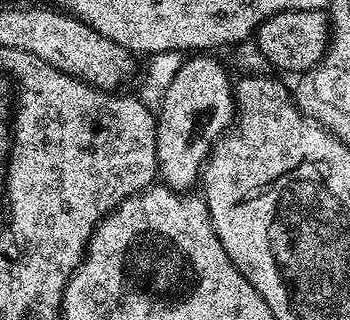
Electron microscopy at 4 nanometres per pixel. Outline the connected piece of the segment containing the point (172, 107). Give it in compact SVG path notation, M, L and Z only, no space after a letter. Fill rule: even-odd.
M196 52L185 57L158 105L156 164L159 181L171 190L191 191L195 187L192 185L198 182L198 166L192 163L192 154L211 154L213 146L228 133L237 114L233 79L228 79L216 56Z

